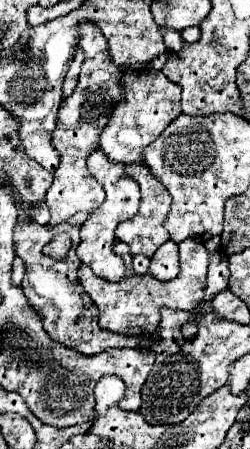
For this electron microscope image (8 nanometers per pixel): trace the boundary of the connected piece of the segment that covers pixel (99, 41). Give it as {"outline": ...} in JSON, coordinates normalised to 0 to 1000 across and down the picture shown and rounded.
{"outline":[[[320,53],[328,89],[320,107],[336,116],[336,143],[320,160],[312,192],[280,218],[264,218],[232,245],[232,281],[208,298],[208,325],[240,343],[240,370],[216,383],[216,410],[184,432],[184,454],[200,463],[200,503],[264,494],[304,472],[368,472],[416,450],[416,423],[384,396],[344,374],[344,352],[392,330],[392,307],[432,272],[448,236],[488,218],[480,160],[448,143],[432,120],[432,98],[408,71],[368,53]]]}

